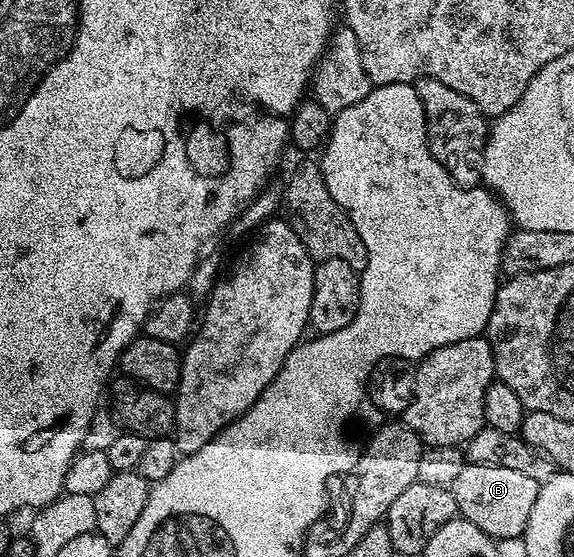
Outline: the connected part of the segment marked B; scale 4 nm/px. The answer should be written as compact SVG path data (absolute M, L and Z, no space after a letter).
M468 462L450 485L450 489L456 501L457 515L489 534L494 540L499 540L524 537L530 512L538 499L540 485L541 483L526 476L526 472L518 472L514 468Z

